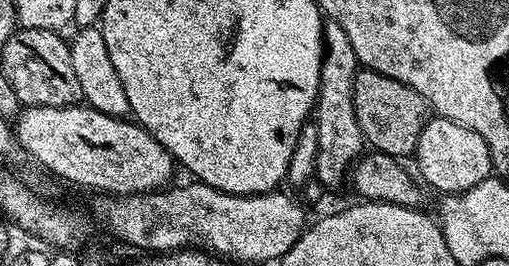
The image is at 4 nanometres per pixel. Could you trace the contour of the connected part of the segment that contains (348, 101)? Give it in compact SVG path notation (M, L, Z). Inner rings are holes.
M331 20L324 22L324 56L320 59L320 87L316 93L314 107L314 121L318 128L318 160L314 178L325 188L345 185L350 171L356 165L357 158L361 157L366 143L362 136L362 128L358 128L358 116L354 112L354 80L356 71L361 69L358 56L354 56L354 47L346 37L346 31L338 23Z

